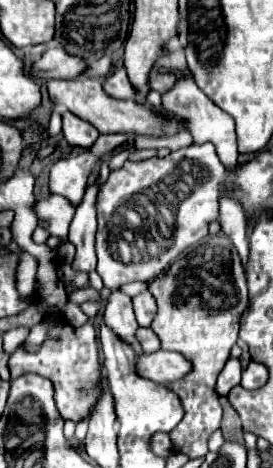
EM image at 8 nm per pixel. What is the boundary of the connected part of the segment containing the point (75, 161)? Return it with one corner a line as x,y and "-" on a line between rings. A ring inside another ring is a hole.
101,134
87,152
79,154
77,158
59,160
51,168
49,176
51,192
65,196
73,206
79,206
93,170
109,152
121,148
127,140
129,140
127,134

